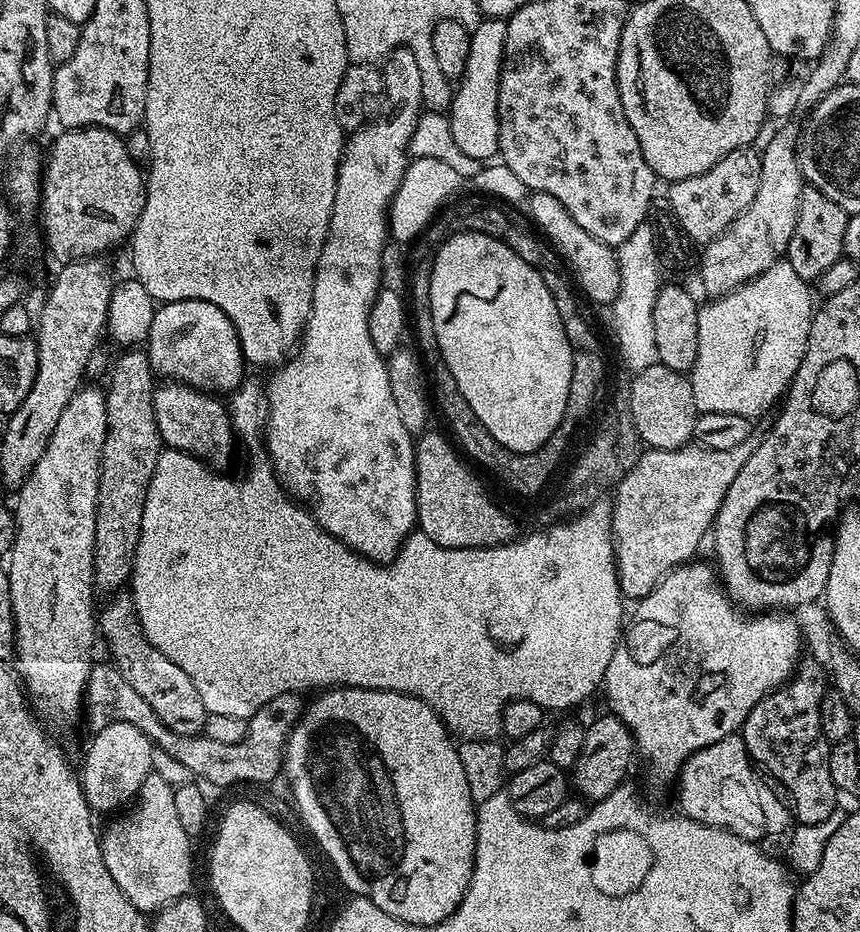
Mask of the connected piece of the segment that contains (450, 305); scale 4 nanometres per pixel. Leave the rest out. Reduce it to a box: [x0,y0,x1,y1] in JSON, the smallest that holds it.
[429,230,572,454]

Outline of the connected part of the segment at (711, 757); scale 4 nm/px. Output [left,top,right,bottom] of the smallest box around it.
[679,735,768,841]

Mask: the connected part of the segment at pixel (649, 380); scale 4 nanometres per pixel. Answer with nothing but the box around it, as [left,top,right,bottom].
[630,362,698,450]

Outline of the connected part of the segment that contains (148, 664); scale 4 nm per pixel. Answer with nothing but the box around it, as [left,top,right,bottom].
[98,594,209,736]

